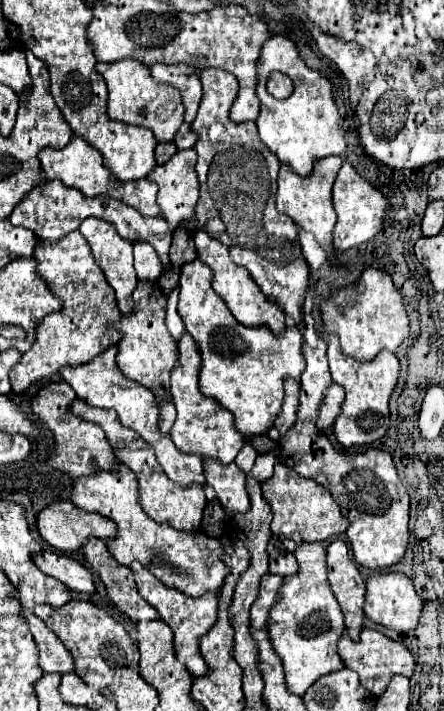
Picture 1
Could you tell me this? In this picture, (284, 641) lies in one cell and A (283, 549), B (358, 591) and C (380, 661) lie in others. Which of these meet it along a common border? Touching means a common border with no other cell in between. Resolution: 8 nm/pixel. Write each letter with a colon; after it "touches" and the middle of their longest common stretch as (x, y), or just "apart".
A: touches (296, 562)
B: touches (332, 589)
C: touches (338, 651)

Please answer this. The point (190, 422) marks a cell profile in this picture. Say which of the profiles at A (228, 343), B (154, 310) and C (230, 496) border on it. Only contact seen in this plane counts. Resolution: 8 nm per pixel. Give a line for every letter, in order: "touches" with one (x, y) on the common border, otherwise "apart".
A: touches (212, 397)
B: touches (172, 369)
C: touches (218, 461)

